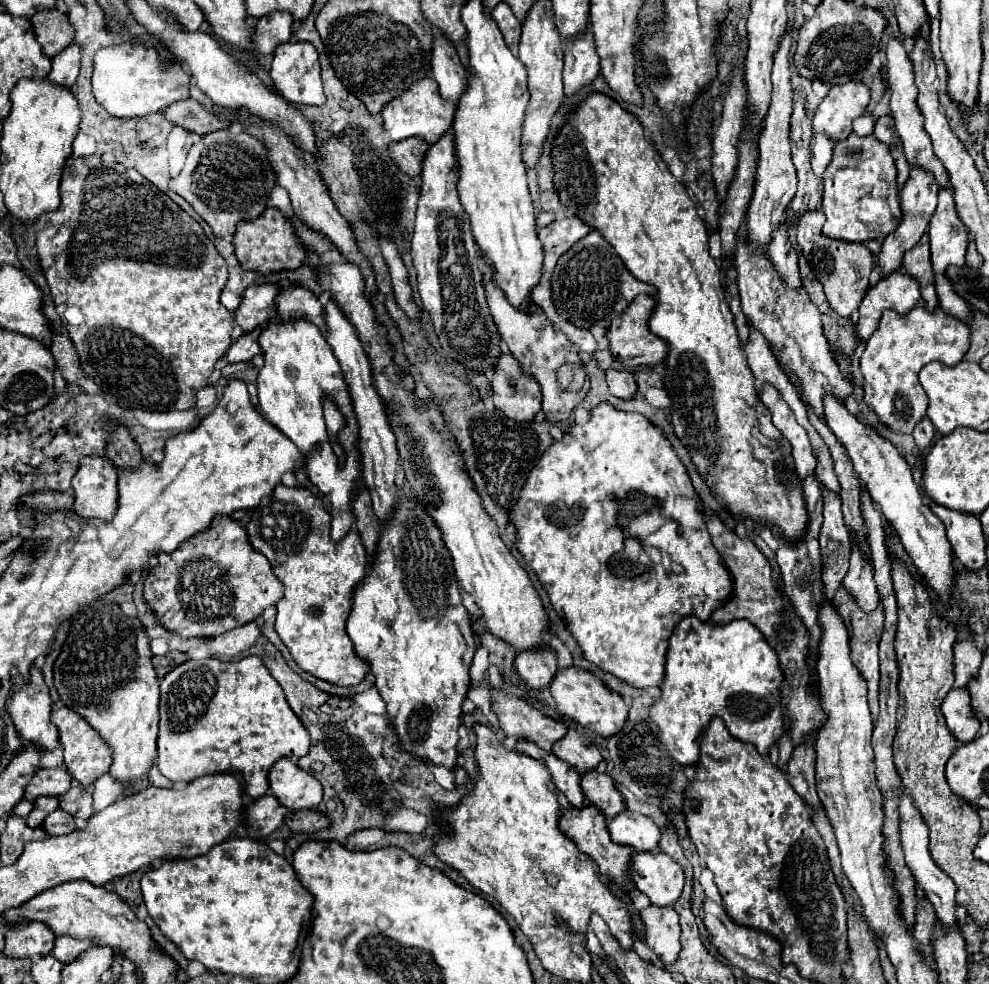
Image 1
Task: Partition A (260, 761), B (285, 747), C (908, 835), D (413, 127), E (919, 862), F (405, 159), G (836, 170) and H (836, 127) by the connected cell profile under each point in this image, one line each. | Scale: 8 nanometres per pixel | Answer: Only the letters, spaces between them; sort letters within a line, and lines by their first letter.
A B
C E
D
F
G
H

